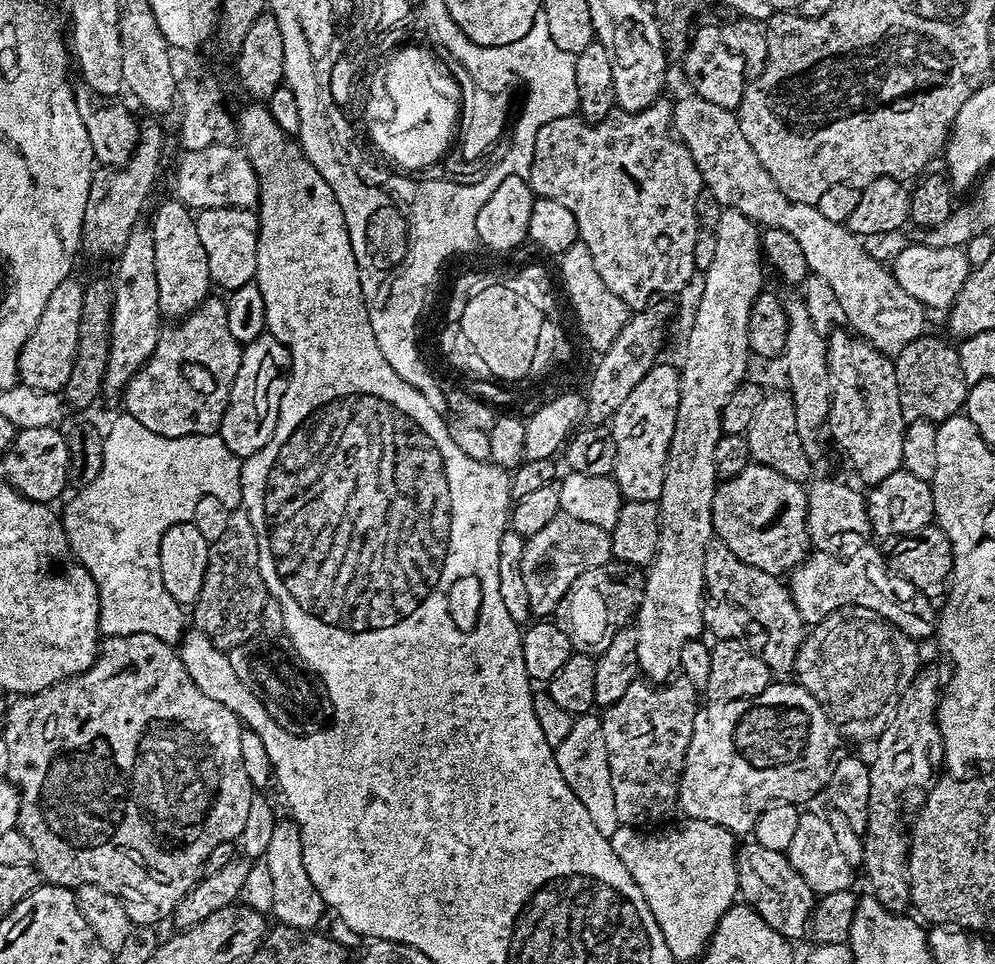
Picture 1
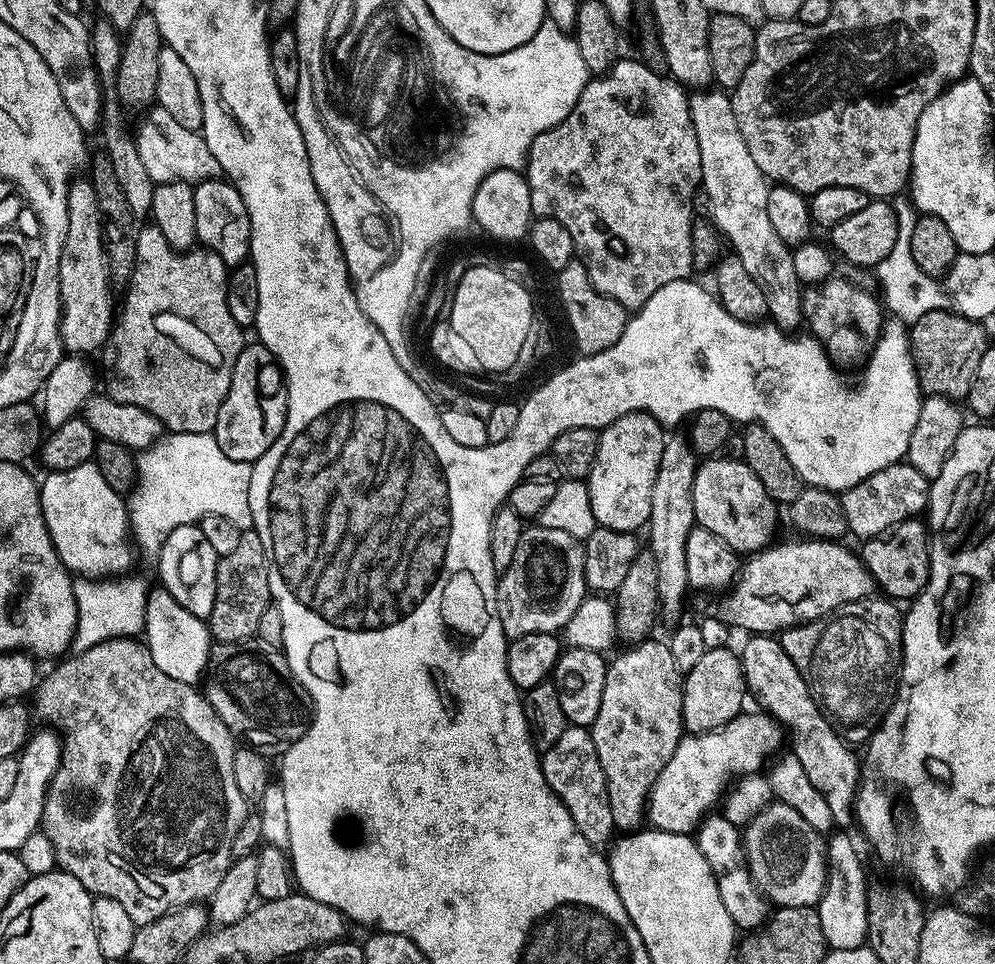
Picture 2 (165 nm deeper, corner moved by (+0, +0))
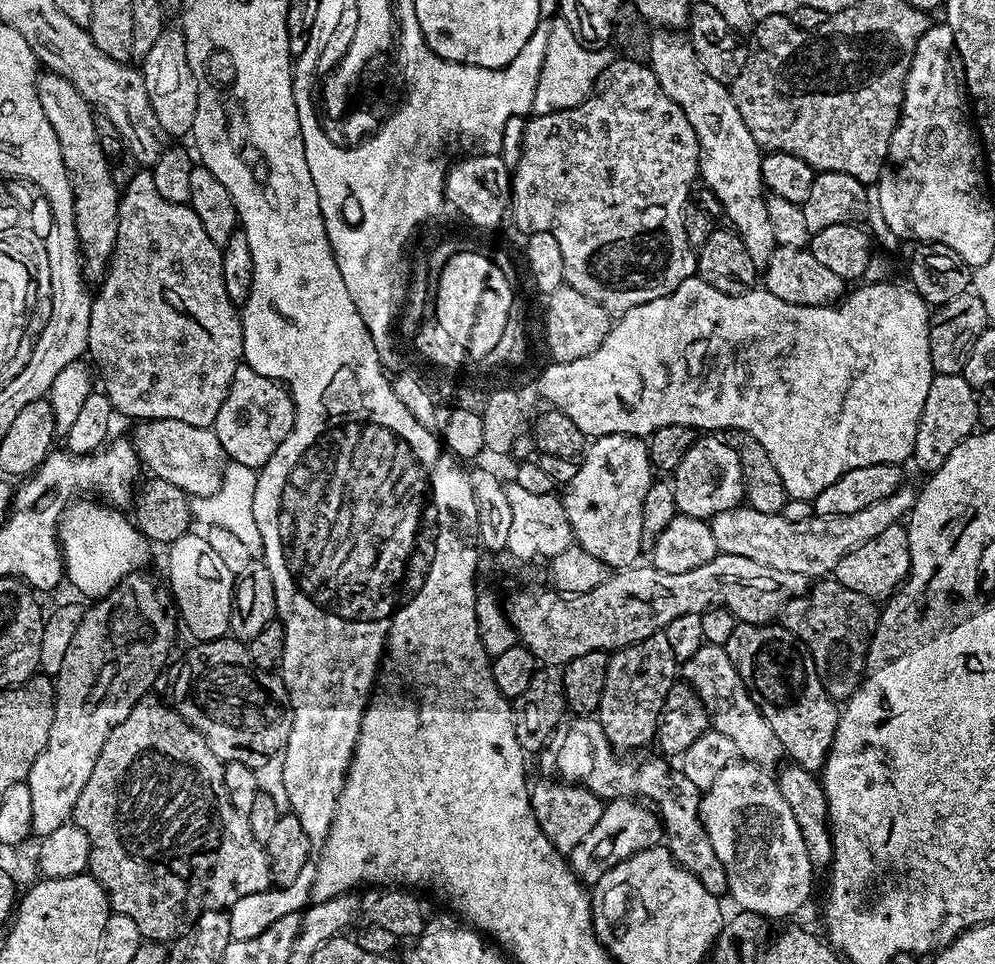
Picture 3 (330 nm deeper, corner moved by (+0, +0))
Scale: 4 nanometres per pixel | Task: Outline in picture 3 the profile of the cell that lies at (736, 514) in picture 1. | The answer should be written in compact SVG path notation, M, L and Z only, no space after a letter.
M715 434L701 435L696 444L686 450L686 458L678 462L670 483L674 490L676 510L681 516L711 521L713 516L734 510L745 503L739 451L721 443Z

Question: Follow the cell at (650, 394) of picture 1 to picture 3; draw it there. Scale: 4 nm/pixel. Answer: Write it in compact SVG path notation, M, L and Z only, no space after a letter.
M622 434L595 437L577 463L574 478L570 478L570 482L562 488L566 518L572 527L575 543L604 561L609 569L633 567L639 561L636 559L639 558L640 548L644 544L642 501L646 498L646 490L652 485L653 479L654 469L648 457L648 445L641 437Z

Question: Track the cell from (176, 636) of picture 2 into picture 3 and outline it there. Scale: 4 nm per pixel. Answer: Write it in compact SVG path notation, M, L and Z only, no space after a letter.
M76 498L65 508L60 515L60 525L56 527L56 534L60 537L60 555L64 557L64 574L67 583L72 583L84 596L96 598L102 590L116 588L127 576L139 573L148 564L148 548L150 541L142 533L131 519L124 517L121 509L99 499Z

